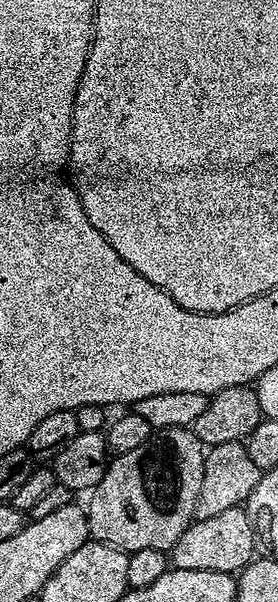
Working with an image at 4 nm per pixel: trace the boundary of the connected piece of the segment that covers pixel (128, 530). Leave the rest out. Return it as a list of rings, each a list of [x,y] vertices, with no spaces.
[[[171,427],[154,431],[147,443],[140,447],[116,454],[106,464],[103,479],[99,479],[99,483],[88,494],[90,538],[105,545],[114,545],[127,554],[143,551],[146,547],[172,550],[179,535],[183,535],[183,531],[187,531],[187,527],[195,520],[193,512],[199,499],[199,487],[203,487],[206,452],[207,446],[193,434],[192,428]]]

